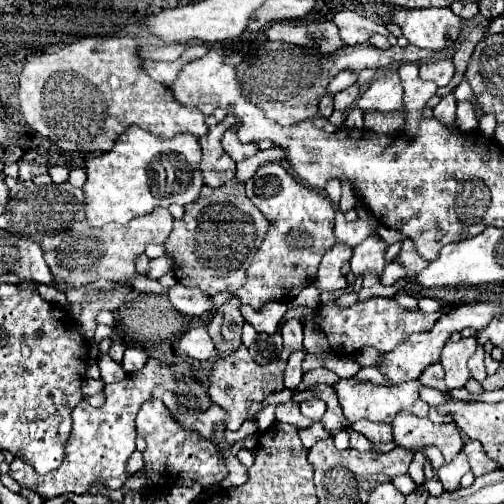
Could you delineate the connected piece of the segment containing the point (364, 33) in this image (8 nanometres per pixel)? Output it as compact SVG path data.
M338 12L334 16L334 24L338 26L340 30L340 38L344 44L348 46L358 46L358 44L364 44L368 42L368 38L372 34L384 34L388 36L388 30L384 24L378 24L378 22L372 22L370 18L364 18L356 12Z

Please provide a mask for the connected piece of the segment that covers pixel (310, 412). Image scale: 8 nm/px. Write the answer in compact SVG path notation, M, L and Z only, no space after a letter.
M312 398L312 400L302 402L302 404L300 404L300 410L302 410L304 416L308 416L308 418L312 418L312 420L320 420L320 418L324 416L324 412L326 412L326 404L324 404L322 400Z

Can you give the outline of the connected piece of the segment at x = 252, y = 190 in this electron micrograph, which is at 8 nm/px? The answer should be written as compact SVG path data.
M276 162L264 164L256 170L254 178L246 182L246 194L268 218L270 228L248 268L248 280L236 296L242 304L250 304L254 310L260 310L266 302L288 302L288 298L296 298L316 280L316 270L324 252L336 242L335 209L330 198L296 182L290 172Z

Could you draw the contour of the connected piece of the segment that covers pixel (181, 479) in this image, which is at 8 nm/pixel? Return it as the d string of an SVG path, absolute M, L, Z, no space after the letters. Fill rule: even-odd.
M150 398L148 402L142 404L136 416L136 430L146 440L142 474L150 478L154 490L162 490L162 482L166 482L166 478L172 478L172 484L180 484L180 486L202 484L206 488L216 482L222 482L228 476L228 468L220 458L218 448L210 440L202 438L196 430L184 428L182 424L178 424L170 416L162 400ZM158 482L160 482L160 488L158 488Z

